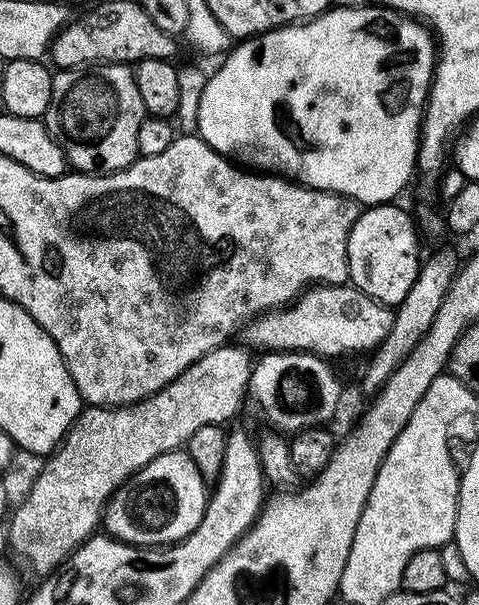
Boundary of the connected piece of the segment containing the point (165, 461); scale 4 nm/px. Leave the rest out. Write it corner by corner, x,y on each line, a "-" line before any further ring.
184,450
165,452
116,489
106,504
104,528
125,544
165,546
179,544
200,526
206,513
208,482
196,470
196,462

